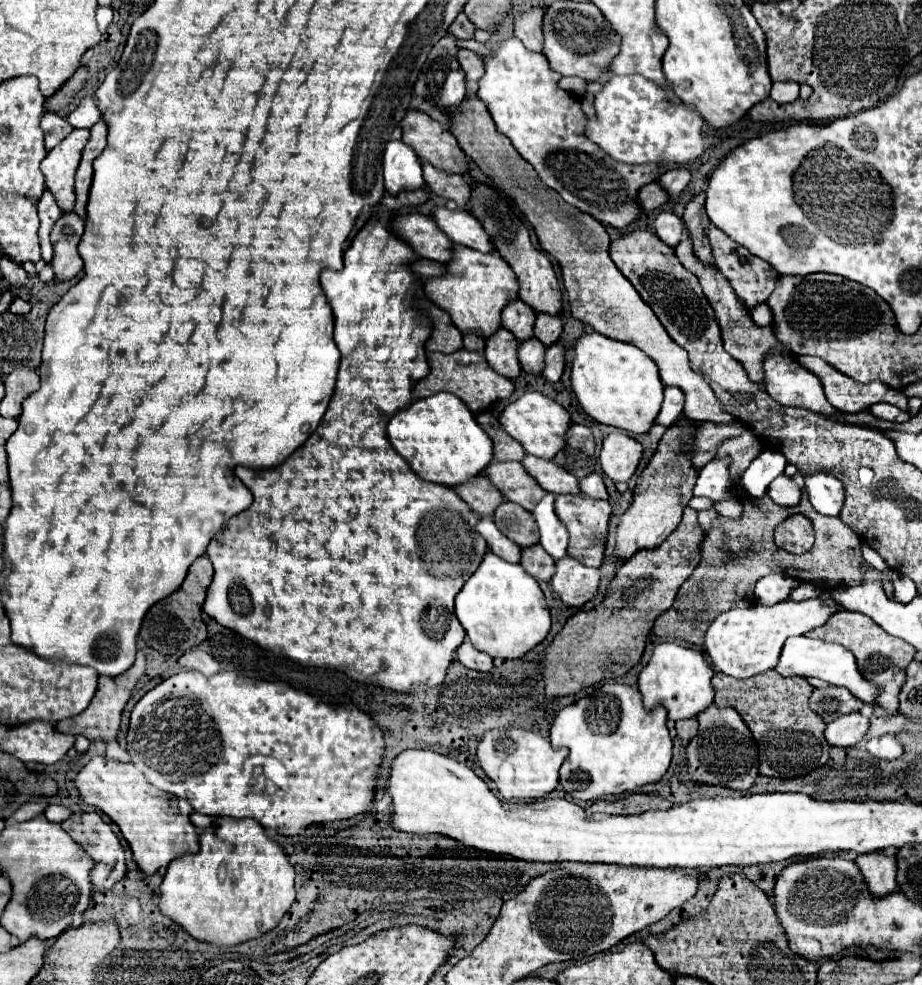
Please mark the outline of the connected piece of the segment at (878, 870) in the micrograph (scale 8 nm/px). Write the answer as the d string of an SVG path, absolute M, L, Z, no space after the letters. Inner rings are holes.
M882 851L858 855L856 863L870 887L872 895L890 895L896 889L896 857Z

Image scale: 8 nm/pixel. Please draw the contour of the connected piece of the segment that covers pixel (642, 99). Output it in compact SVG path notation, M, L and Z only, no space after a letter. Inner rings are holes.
M614 75L604 89L594 97L596 119L588 119L586 137L600 145L612 159L640 165L640 163L676 163L684 165L702 155L702 127L704 119L686 107L674 105L666 99L666 91L642 79L642 75Z

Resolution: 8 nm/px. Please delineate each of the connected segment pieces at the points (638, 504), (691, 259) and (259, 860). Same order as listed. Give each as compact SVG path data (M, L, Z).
M680 417L672 427L668 427L648 467L640 473L634 487L634 501L620 517L616 529L616 557L620 561L630 559L638 549L652 549L660 545L682 521L682 511L692 499L692 489L698 475L698 469L694 469L690 457L694 451L694 427L698 427L698 423L686 417Z
M684 237L684 239L680 241L680 245L678 245L674 251L676 251L676 257L680 259L680 263L682 263L686 269L690 269L690 271L698 277L698 281L700 281L700 285L702 285L702 289L704 289L704 295L708 297L708 301L710 301L710 305L712 305L712 309L714 309L714 313L716 313L718 325L720 325L720 329L722 329L722 341L724 341L726 353L730 353L730 355L746 369L750 381L762 383L762 381L764 381L764 367L762 367L762 363L764 363L764 359L766 359L766 353L768 353L770 349L788 351L788 353L792 353L792 351L790 351L788 347L784 347L784 345L774 337L772 327L760 327L760 325L756 325L756 323L752 321L750 311L746 311L744 303L738 299L738 295L734 293L734 289L732 289L732 285L730 285L730 281L724 279L724 275L718 271L718 267L716 267L716 265L702 263L702 261L694 255L694 251L692 251L692 239L690 239L690 237Z
M214 817L214 825L200 835L200 851L174 859L160 885L160 913L188 935L218 947L234 947L272 931L294 903L294 869L282 847L266 837L254 819Z

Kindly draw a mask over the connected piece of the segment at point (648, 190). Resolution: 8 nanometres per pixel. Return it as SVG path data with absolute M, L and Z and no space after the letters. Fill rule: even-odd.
M650 183L650 185L642 187L638 199L640 199L644 211L654 211L654 209L658 209L660 205L664 205L670 197L668 197L668 193L662 189L660 183Z

